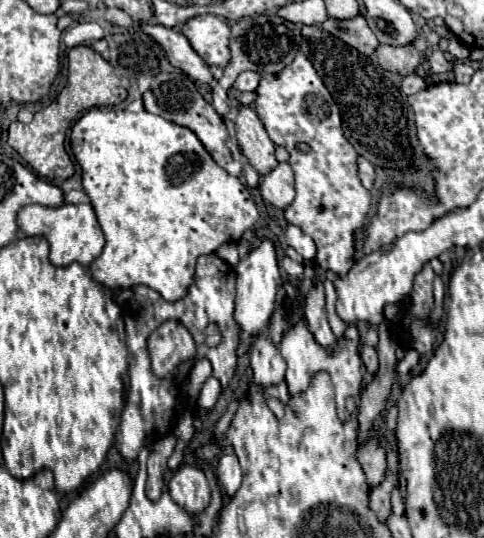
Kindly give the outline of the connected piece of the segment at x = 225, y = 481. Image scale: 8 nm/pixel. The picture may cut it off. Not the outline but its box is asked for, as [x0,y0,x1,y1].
[217,446,241,496]

